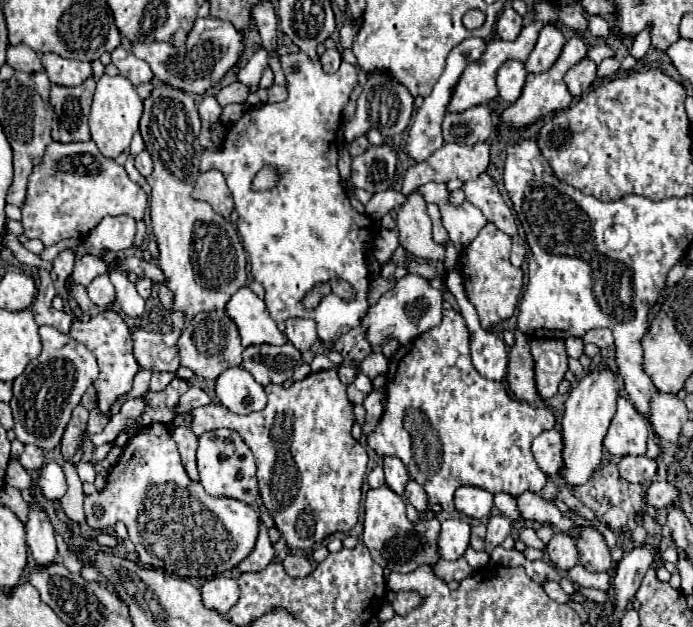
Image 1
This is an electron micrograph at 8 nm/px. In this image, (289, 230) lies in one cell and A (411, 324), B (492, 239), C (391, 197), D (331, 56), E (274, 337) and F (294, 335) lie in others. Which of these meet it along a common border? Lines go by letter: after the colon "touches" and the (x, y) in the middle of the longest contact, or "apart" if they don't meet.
A: touches (364, 315)
B: apart
C: touches (371, 217)
D: touches (326, 71)
E: touches (272, 317)
F: touches (303, 317)

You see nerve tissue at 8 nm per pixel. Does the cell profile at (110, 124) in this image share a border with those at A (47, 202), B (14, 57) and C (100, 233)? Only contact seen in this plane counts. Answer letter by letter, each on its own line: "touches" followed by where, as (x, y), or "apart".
A: touches (100, 151)
B: apart
C: apart

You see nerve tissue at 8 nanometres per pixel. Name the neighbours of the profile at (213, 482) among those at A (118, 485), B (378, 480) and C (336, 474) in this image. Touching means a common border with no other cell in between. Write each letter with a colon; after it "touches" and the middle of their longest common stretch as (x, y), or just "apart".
A: touches (224, 495)
B: apart
C: touches (247, 447)

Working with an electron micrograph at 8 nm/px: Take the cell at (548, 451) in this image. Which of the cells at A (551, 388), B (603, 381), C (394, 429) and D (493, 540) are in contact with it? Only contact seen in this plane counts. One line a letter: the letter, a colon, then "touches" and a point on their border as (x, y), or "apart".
A: apart
B: touches (562, 452)
C: touches (533, 454)
D: apart

